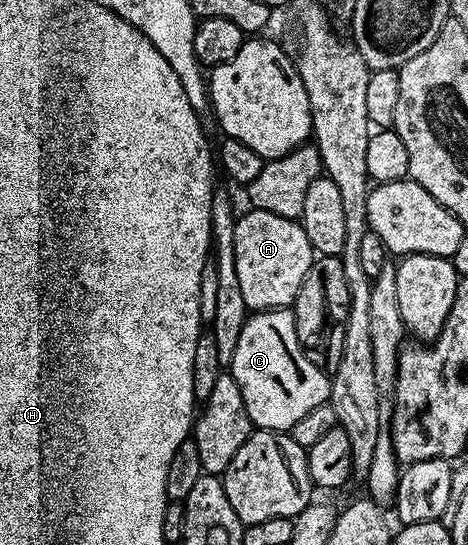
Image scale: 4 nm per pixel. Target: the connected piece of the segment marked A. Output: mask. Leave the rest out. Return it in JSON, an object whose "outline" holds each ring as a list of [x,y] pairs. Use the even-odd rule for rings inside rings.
{"outline":[[[255,208],[249,214],[239,215],[234,228],[234,260],[236,261],[239,287],[247,309],[252,312],[279,310],[295,302],[314,251],[299,221],[286,216],[274,216]]]}

